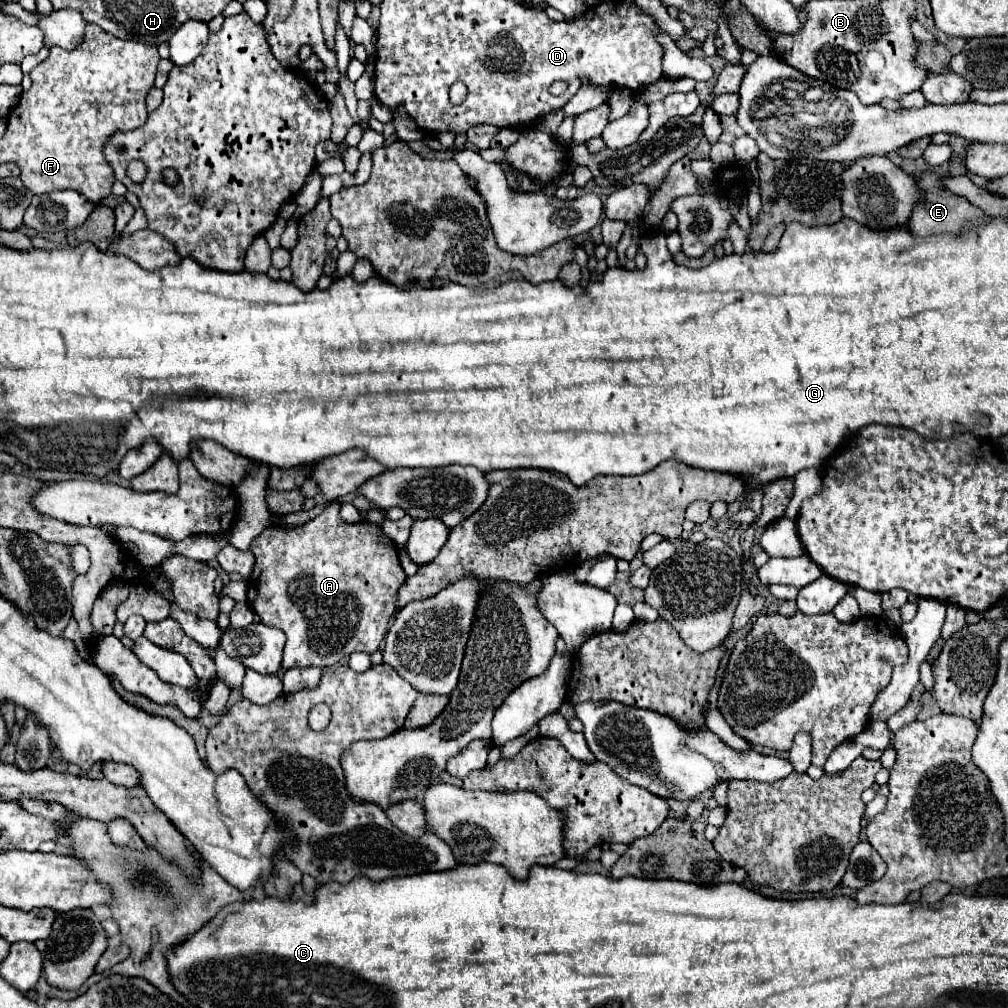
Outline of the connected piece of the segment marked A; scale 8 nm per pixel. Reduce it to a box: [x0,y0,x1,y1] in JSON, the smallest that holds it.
[248,501,406,671]

